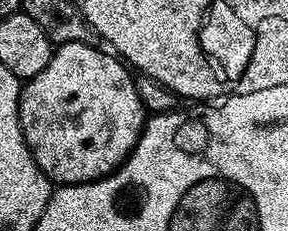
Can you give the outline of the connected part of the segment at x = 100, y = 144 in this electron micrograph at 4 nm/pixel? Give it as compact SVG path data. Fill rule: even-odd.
M72 41L66 45L57 45L52 59L47 63L47 67L43 67L43 71L39 71L39 75L28 78L21 91L19 115L21 116L21 130L25 136L25 141L29 145L35 163L45 172L46 177L61 185L78 185L84 181L97 181L100 177L112 175L115 170L121 168L121 164L133 152L133 149L137 146L137 140L141 137L141 130L145 128L147 110L137 94L134 74L127 68L124 60L118 59L112 52L106 51L104 48L101 49L96 49L93 43L83 41Z

